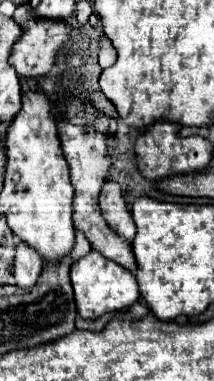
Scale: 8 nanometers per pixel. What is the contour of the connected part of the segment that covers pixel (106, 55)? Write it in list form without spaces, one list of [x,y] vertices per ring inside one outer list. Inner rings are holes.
[[[104,34],[100,36],[100,54],[98,54],[98,60],[100,60],[100,68],[112,66],[114,60],[116,60],[116,54],[112,50],[112,44],[110,44],[110,40]]]

